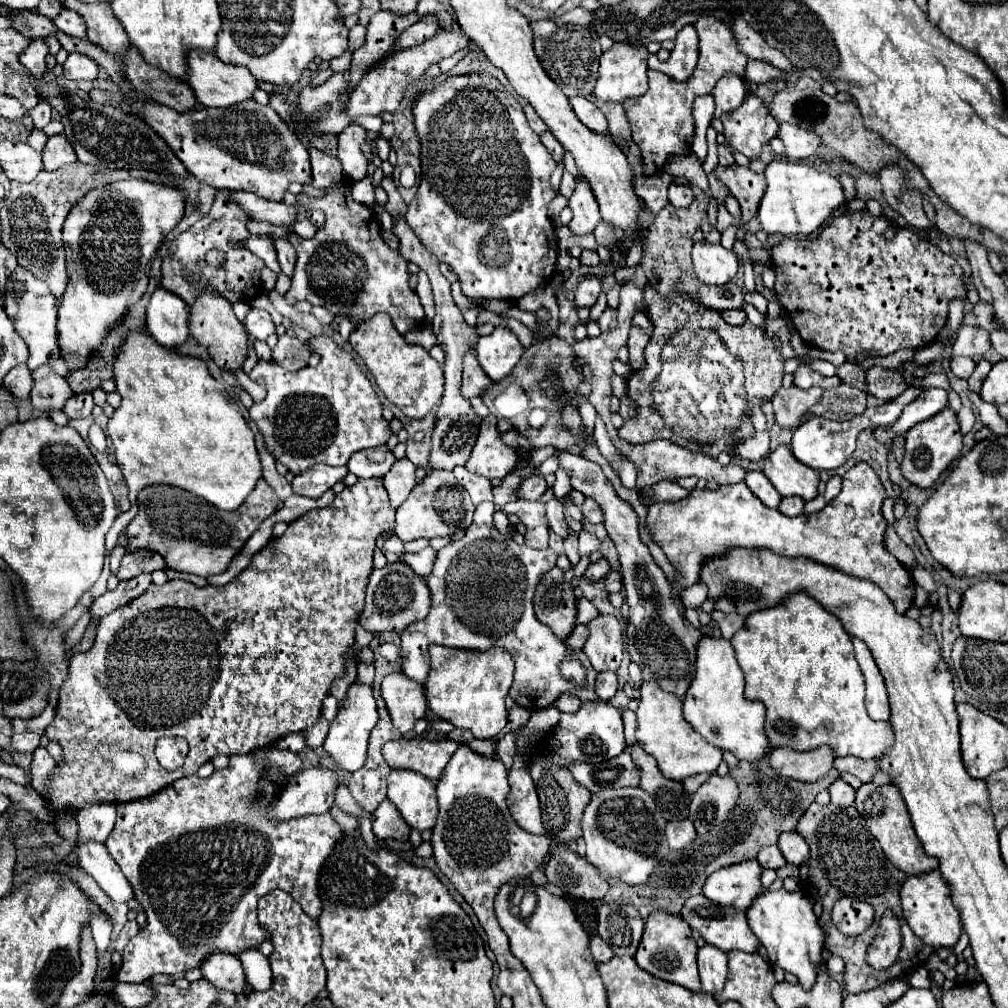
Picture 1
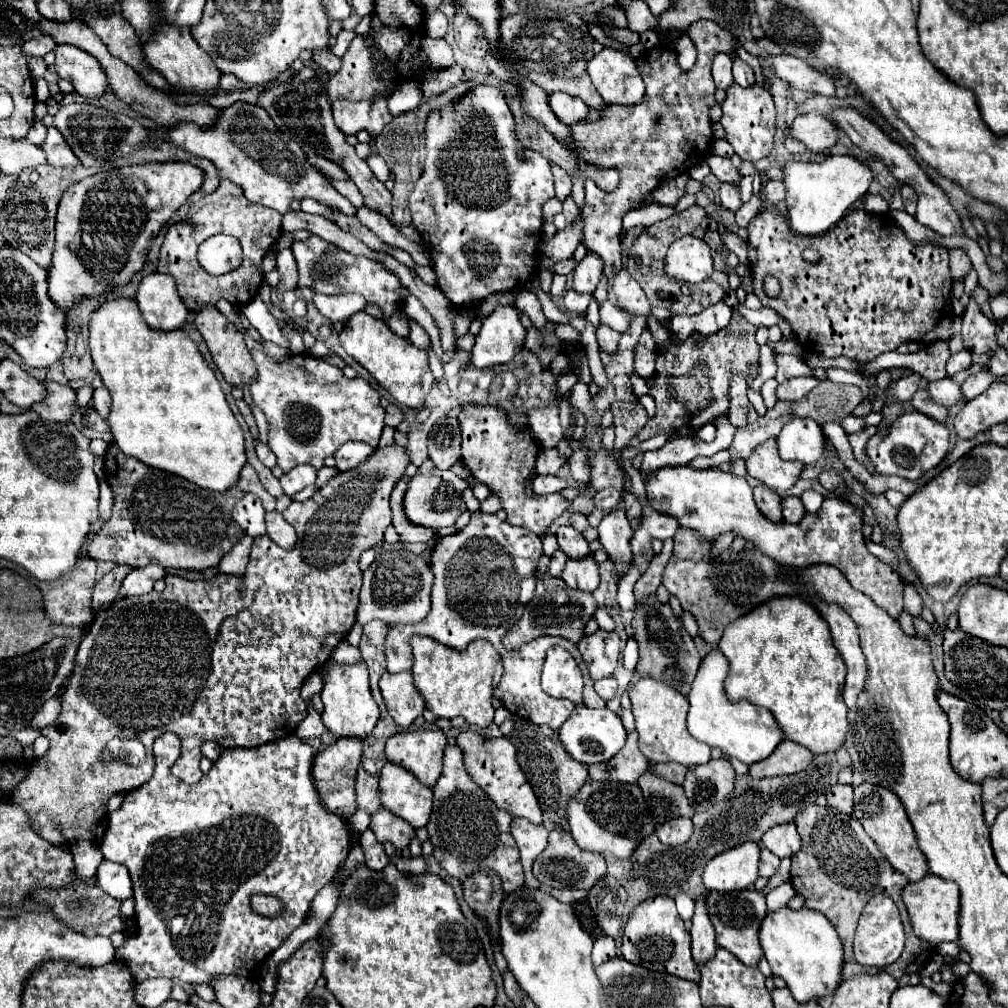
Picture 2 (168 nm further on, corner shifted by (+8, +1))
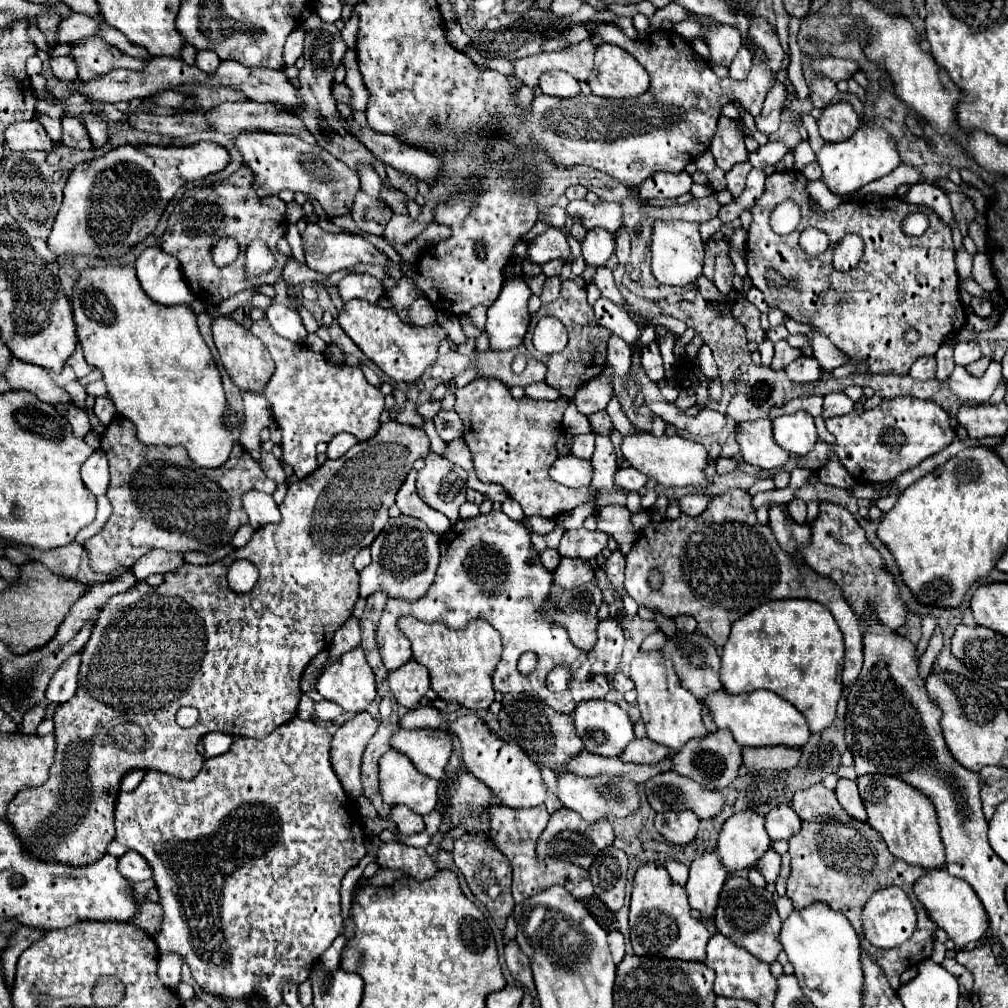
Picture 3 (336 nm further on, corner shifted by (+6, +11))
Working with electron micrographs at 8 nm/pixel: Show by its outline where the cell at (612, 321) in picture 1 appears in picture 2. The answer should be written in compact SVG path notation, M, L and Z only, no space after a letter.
M599 326L599 330L597 330L597 340L599 340L599 348L601 350L605 350L607 354L613 354L617 348L619 348L619 338L621 338L621 334L619 332L615 332L615 330L611 330L611 328L607 328L607 326Z

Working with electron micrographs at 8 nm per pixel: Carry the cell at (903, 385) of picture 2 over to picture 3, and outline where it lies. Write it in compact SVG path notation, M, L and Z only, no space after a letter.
M925 356L925 358L917 360L917 362L911 366L909 374L911 374L911 378L915 378L915 380L931 380L931 378L935 378L935 358L933 358L933 356L929 356L929 358Z

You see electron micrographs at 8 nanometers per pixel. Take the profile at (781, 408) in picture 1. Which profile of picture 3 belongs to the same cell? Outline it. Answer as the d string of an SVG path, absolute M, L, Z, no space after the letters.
M801 356L797 360L793 360L787 368L785 368L787 376L791 382L795 384L807 384L807 382L817 382L821 378L821 366L815 358L807 358Z

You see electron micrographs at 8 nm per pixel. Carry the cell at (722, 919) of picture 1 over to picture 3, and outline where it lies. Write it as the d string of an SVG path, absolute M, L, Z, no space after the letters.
M733 876L723 884L721 902L715 912L715 926L723 936L733 940L733 944L745 948L747 952L751 952L753 956L757 956L759 960L767 964L773 964L777 954L781 952L781 944L777 944L777 932L781 928L781 918L775 910L773 896L765 888L753 886L747 878Z

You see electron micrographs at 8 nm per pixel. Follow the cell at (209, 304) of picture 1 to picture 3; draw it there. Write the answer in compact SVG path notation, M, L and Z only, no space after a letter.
M213 316L213 338L215 338L215 346L219 350L221 362L227 370L227 374L231 376L233 384L239 386L241 390L251 390L251 392L259 392L261 388L265 388L269 376L273 374L273 360L269 356L269 352L265 352L265 346L261 344L261 340L257 340L249 330L245 332L243 324L235 322L229 316Z

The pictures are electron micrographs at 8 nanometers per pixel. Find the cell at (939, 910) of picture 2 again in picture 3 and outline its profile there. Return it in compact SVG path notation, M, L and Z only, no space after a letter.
M937 868L937 870L925 872L913 884L913 892L915 892L917 900L923 904L923 908L927 910L927 914L931 916L931 920L941 930L947 932L947 936L955 942L957 948L965 948L971 942L977 942L979 938L983 938L983 934L989 926L985 920L985 908L981 908L977 896L973 896L973 888L969 888L969 884L965 884L965 880L951 876L943 868Z

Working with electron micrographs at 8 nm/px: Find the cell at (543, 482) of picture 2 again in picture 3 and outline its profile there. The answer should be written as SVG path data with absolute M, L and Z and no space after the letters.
M569 454L553 462L553 466L549 468L549 476L563 486L583 488L591 482L593 466L589 460L577 460L573 454Z

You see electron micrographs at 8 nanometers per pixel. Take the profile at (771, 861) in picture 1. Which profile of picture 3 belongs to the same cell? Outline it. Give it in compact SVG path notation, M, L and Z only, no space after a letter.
M769 848L765 852L765 856L757 862L757 870L763 874L763 878L767 882L775 882L779 876L779 870L781 870L781 856L773 848Z

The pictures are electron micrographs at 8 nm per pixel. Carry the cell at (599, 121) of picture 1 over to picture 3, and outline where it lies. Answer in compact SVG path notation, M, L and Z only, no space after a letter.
M561 70L545 72L539 80L539 88L541 88L543 94L557 96L557 98L573 98L581 92L579 82L573 80L573 76L569 76L567 72L561 72Z

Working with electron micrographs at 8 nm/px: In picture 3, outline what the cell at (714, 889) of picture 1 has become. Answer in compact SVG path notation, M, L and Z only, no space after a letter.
M739 812L723 824L717 840L717 854L729 874L753 868L771 846L763 820L765 818L755 812Z

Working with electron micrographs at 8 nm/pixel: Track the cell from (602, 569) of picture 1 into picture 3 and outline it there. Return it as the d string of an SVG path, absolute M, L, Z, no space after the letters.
M561 558L561 564L553 572L553 582L561 584L563 588L581 586L587 582L593 582L593 568L587 560L577 558Z

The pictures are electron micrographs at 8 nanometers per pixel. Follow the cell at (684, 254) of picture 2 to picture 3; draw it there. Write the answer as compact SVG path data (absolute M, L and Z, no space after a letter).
M655 222L651 244L651 270L661 284L685 286L701 276L703 268L703 240L699 234L699 222Z

